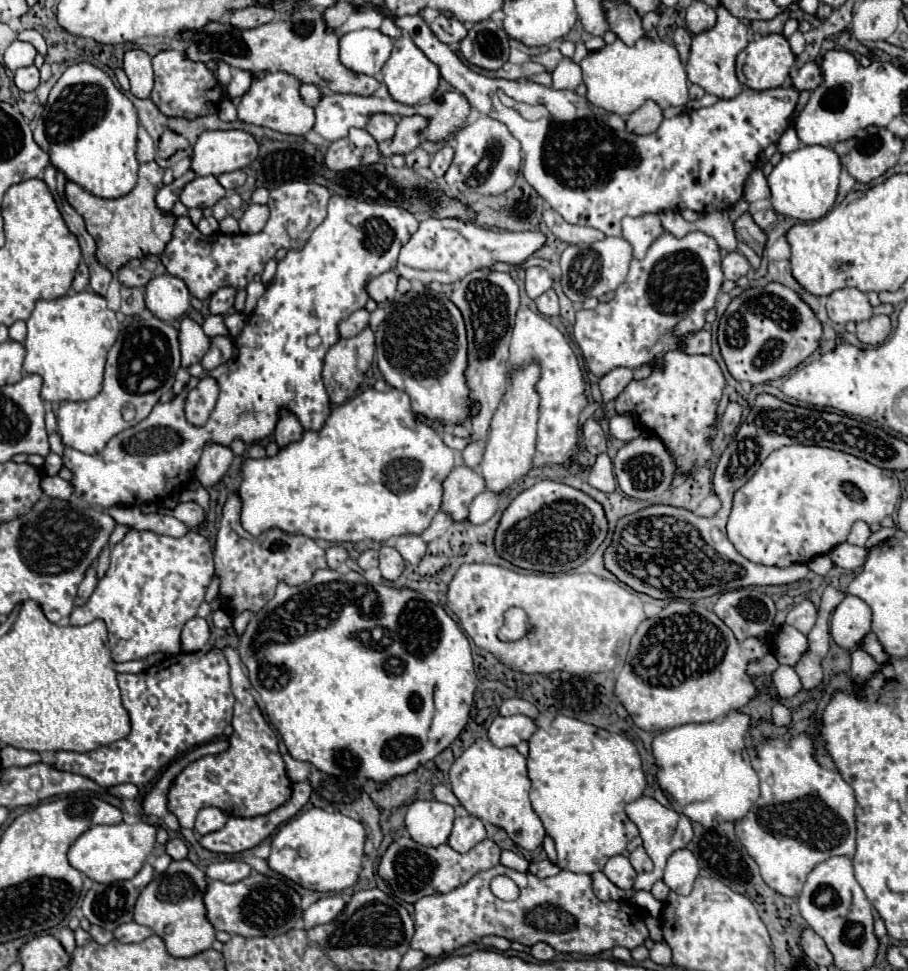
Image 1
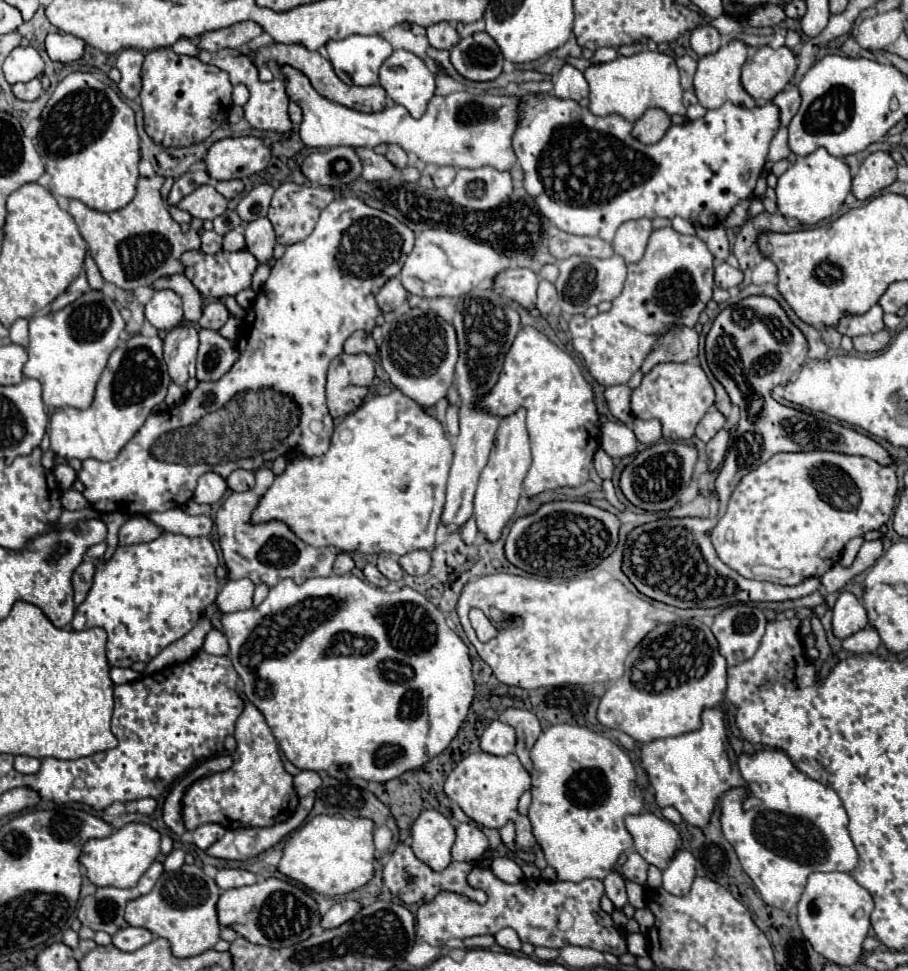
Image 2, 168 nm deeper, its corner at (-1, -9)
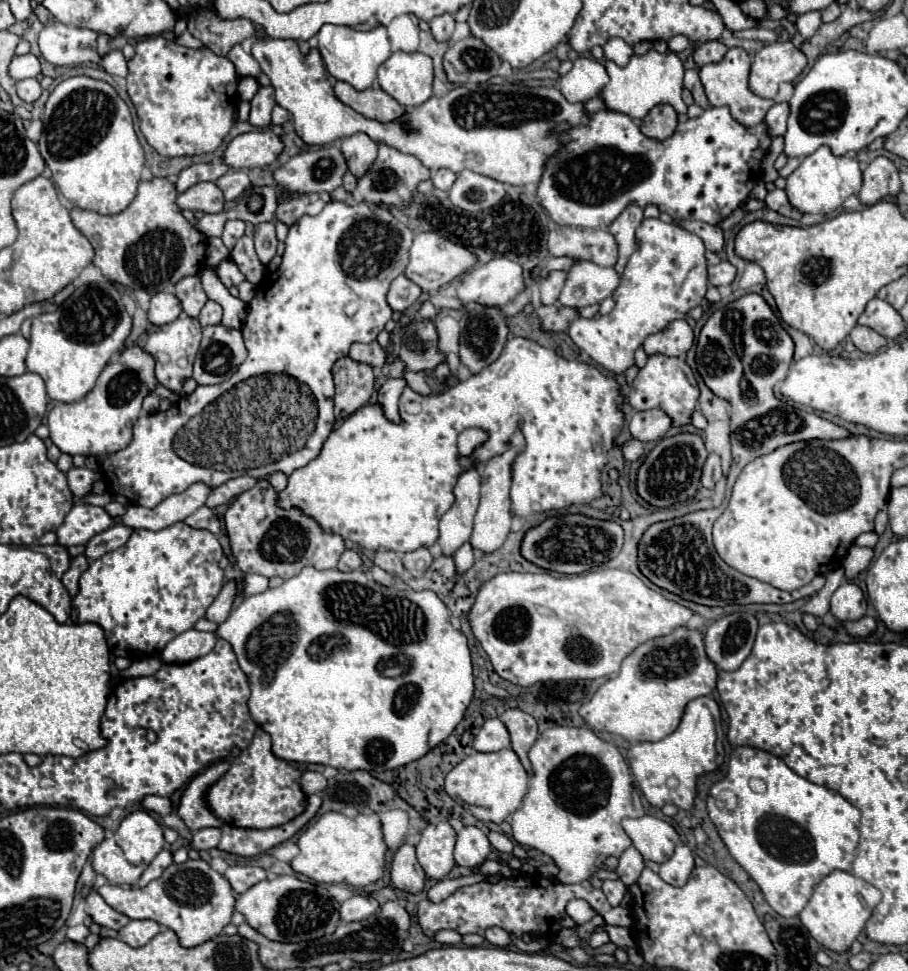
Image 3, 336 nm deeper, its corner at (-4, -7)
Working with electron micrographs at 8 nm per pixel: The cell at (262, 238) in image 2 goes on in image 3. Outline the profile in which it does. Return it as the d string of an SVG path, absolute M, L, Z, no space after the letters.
M272 221L268 223L258 223L254 227L254 245L256 245L256 255L258 259L268 265L272 261L272 257L276 255L276 247L278 247L278 239L276 239L276 227Z

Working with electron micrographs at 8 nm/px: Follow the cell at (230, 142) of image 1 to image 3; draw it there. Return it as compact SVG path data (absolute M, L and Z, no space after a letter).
M270 131L242 133L228 143L224 151L224 163L232 169L268 167L276 161L282 149L282 141Z

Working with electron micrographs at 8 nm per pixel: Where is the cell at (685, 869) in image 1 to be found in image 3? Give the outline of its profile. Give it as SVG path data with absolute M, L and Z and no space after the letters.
M678 843L678 849L674 851L674 855L672 855L666 863L660 865L658 875L660 875L668 885L682 887L682 885L686 885L692 869L694 869L694 857L692 857L690 847L684 845L684 843Z

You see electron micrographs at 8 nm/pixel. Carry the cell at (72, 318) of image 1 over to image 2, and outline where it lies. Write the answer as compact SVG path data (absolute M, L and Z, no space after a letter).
M87 291L61 311L29 319L29 359L23 373L43 385L43 403L47 407L89 407L99 375L107 367L107 359L117 347L123 329L125 321L115 301L103 291Z

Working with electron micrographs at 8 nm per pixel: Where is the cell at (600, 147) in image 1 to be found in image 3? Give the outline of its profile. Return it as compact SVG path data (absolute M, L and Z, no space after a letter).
M710 107L700 117L680 123L674 135L666 141L648 139L634 119L610 109L588 113L586 125L570 125L562 121L554 127L554 133L558 135L560 149L544 165L544 175L538 183L538 197L552 221L586 229L610 227L612 221L632 203L642 209L646 205L656 205L674 219L698 219L718 225L750 197L750 191L760 179L764 155L772 143L766 123L744 127L730 115L728 107Z

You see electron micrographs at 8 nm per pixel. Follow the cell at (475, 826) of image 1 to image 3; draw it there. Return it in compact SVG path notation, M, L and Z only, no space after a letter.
M464 827L458 833L456 849L454 849L454 857L458 865L464 865L464 867L482 865L490 855L490 851L492 851L492 845L486 833L480 831L478 827Z

